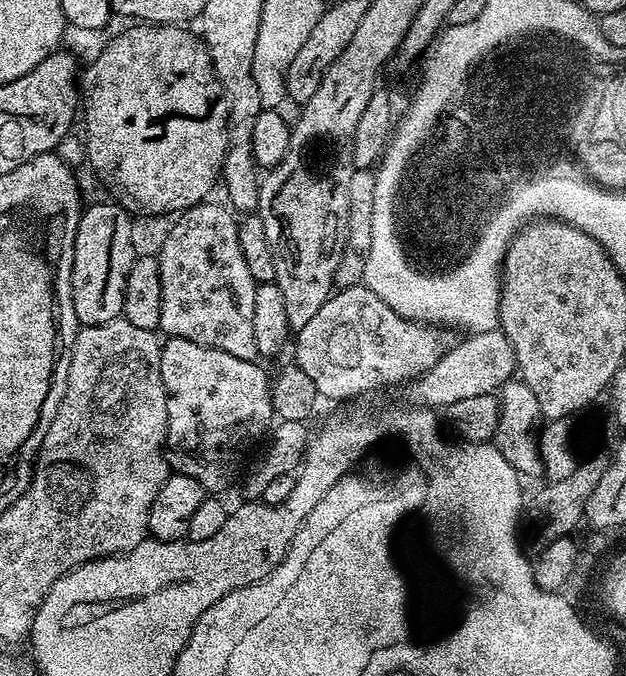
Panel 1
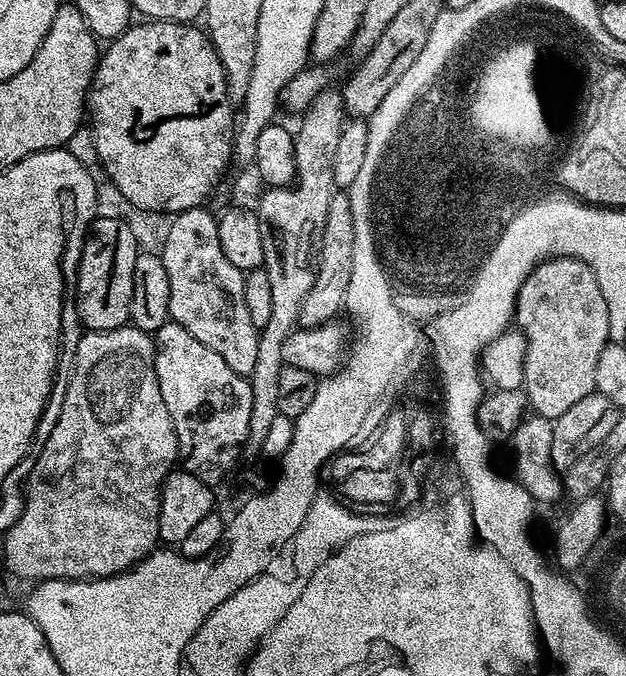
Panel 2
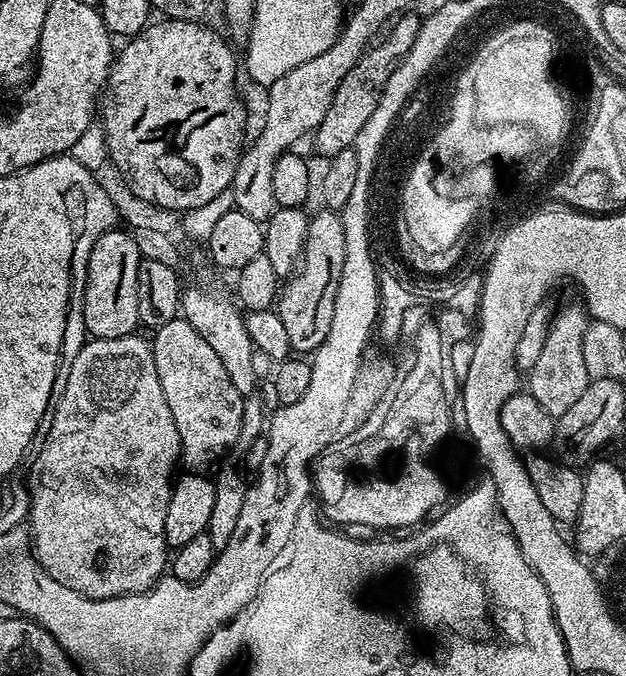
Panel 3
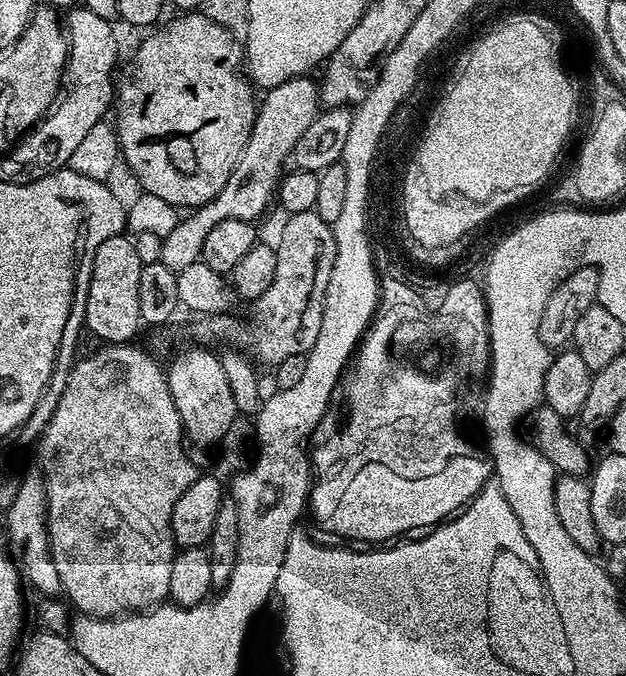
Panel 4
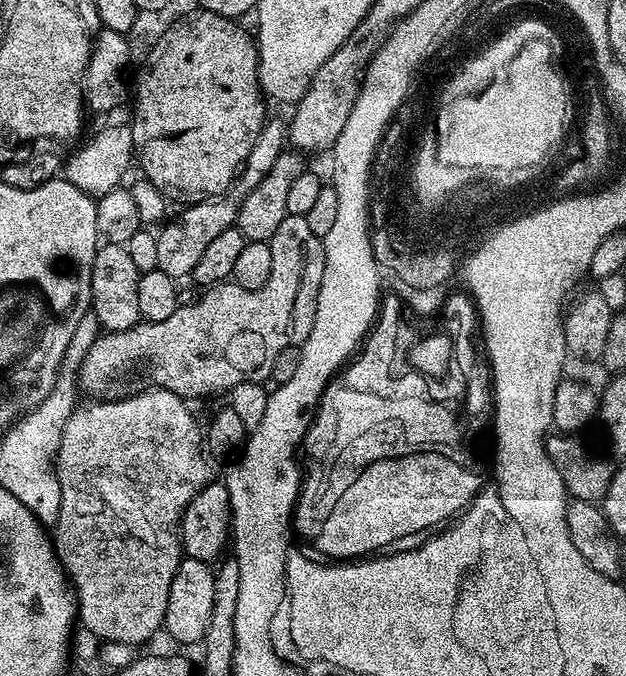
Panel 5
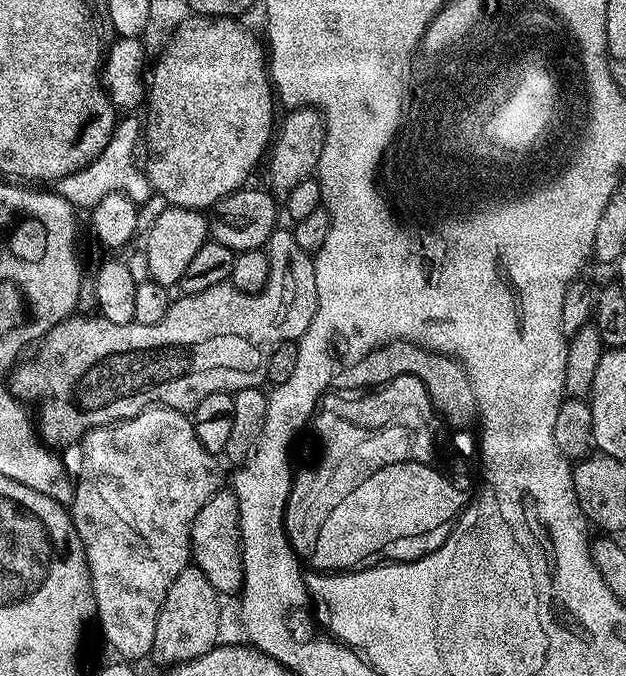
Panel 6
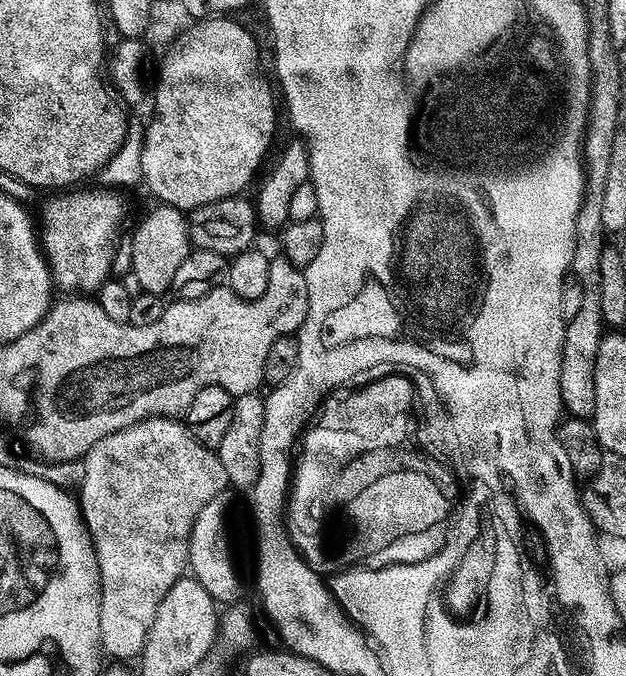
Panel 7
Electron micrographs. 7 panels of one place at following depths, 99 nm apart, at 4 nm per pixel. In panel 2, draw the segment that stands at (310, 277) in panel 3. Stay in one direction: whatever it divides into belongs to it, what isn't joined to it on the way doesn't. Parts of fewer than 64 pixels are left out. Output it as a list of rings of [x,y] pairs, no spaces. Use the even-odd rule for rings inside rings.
[[[347,191],[332,193],[330,210],[326,214],[324,237],[320,243],[320,263],[316,266],[314,286],[302,302],[299,327],[320,327],[328,321],[335,321],[344,308],[346,290],[350,286],[350,268],[354,263],[354,210],[350,210],[350,198]]]

